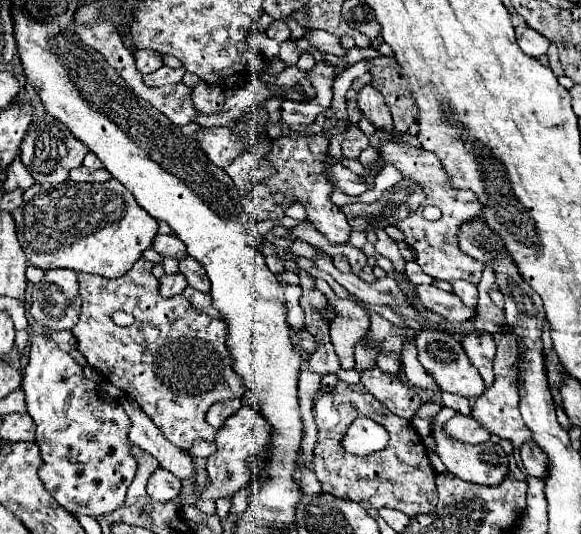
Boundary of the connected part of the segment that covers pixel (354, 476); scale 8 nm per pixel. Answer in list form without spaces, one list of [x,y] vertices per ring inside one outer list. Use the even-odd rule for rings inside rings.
[[[337,381],[331,391],[317,391],[313,397],[313,417],[319,433],[313,451],[313,471],[323,493],[355,501],[365,509],[397,509],[409,517],[433,511],[437,505],[435,471],[429,467],[423,441],[419,435],[415,435],[415,429],[409,421],[389,413],[389,409],[383,407],[371,393],[367,393],[361,383],[351,385]],[[357,417],[369,417],[381,425],[391,425],[391,443],[385,449],[365,457],[343,451],[343,435]]]

